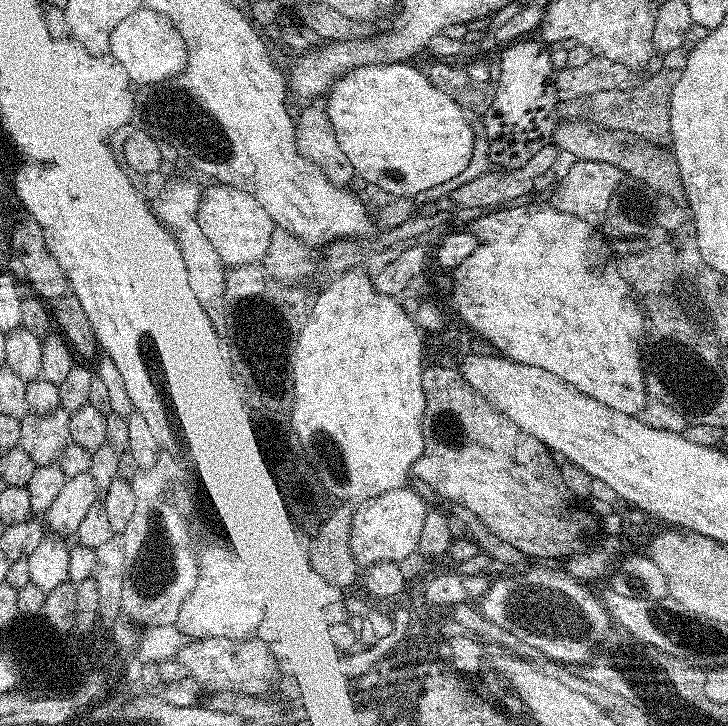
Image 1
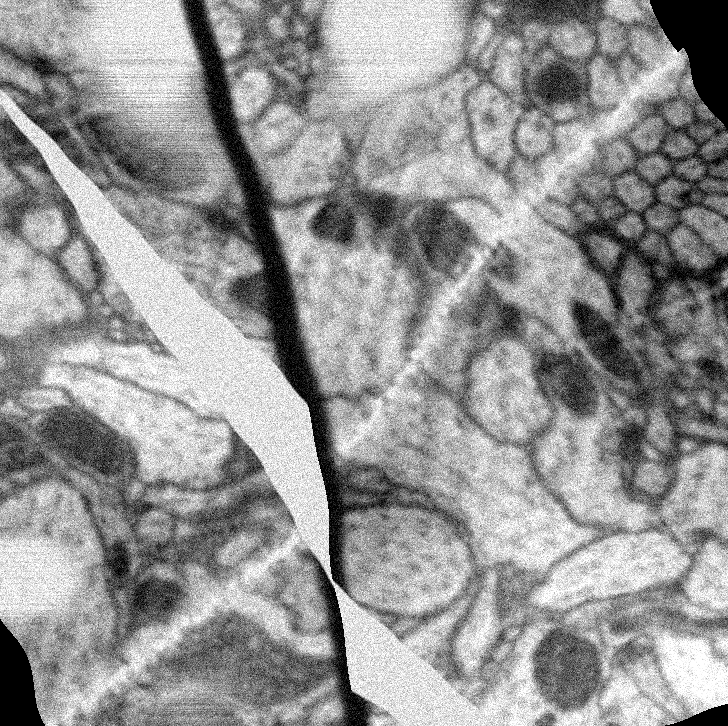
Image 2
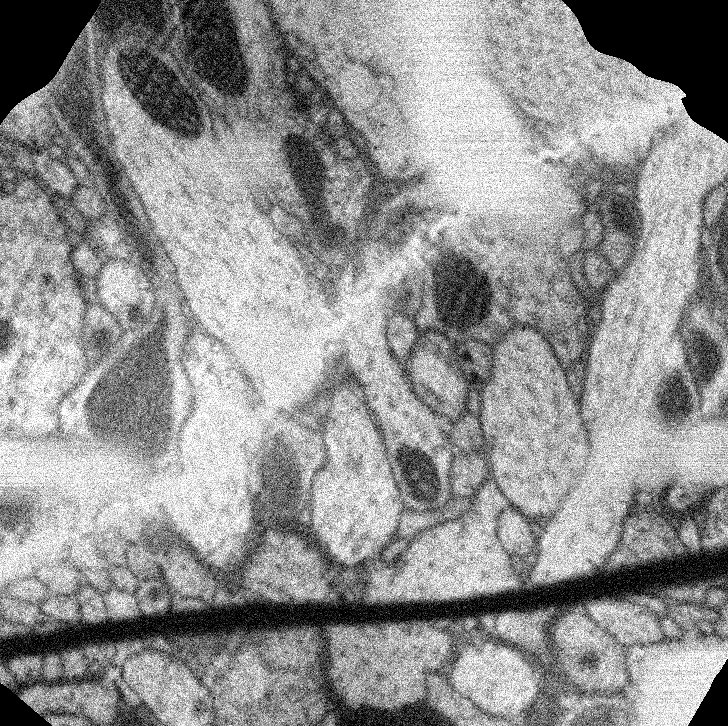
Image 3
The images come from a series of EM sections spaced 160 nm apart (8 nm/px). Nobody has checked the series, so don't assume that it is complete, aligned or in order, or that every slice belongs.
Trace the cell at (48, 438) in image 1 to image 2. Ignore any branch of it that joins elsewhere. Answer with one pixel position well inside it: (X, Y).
(653, 167)

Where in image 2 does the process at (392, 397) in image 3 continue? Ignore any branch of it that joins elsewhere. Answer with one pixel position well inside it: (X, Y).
(427, 444)

